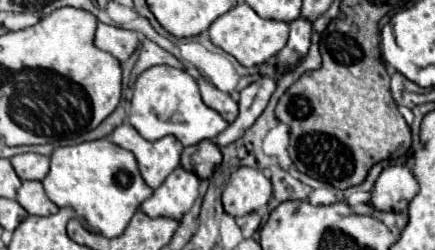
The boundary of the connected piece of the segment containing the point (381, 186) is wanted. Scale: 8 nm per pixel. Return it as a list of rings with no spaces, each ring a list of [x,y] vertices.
[[[388,165],[372,189],[370,203],[380,211],[406,211],[418,189],[408,165]]]

